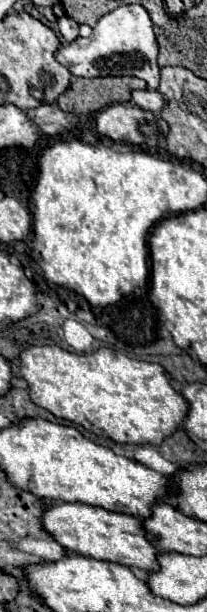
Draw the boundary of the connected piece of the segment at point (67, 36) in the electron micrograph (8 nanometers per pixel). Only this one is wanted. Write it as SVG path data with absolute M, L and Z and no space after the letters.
M61 17L59 19L59 31L61 31L65 41L75 41L79 37L79 23L75 23L69 17Z

